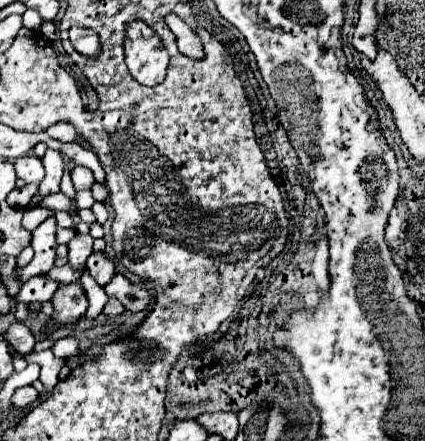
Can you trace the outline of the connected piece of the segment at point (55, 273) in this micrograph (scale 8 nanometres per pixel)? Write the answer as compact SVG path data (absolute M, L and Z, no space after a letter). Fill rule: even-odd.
M62 265L62 267L52 267L52 271L48 273L48 277L60 281L60 283L72 283L72 281L78 281L82 275L82 271L74 269L72 273L72 267L70 265Z

